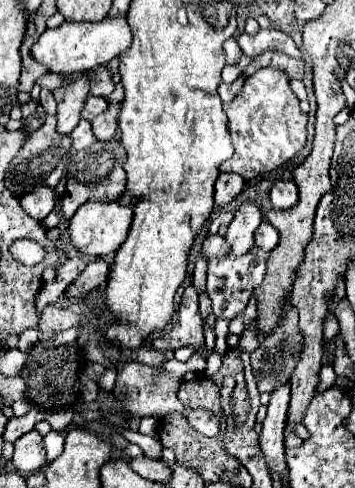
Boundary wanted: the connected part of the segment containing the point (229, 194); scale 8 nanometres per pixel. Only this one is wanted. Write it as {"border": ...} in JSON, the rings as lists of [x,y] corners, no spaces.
{"border":[[[222,173],[222,175],[216,179],[216,193],[214,193],[216,207],[218,207],[218,209],[224,209],[226,205],[230,205],[242,189],[244,189],[244,179],[242,179],[240,175]]]}

